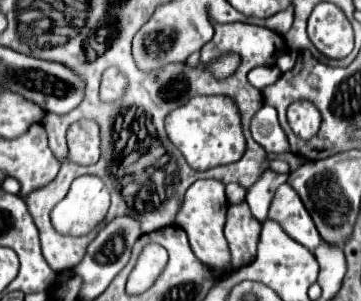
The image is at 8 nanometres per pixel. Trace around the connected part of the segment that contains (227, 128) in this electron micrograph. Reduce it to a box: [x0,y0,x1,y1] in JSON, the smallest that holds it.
[165,97,246,171]

